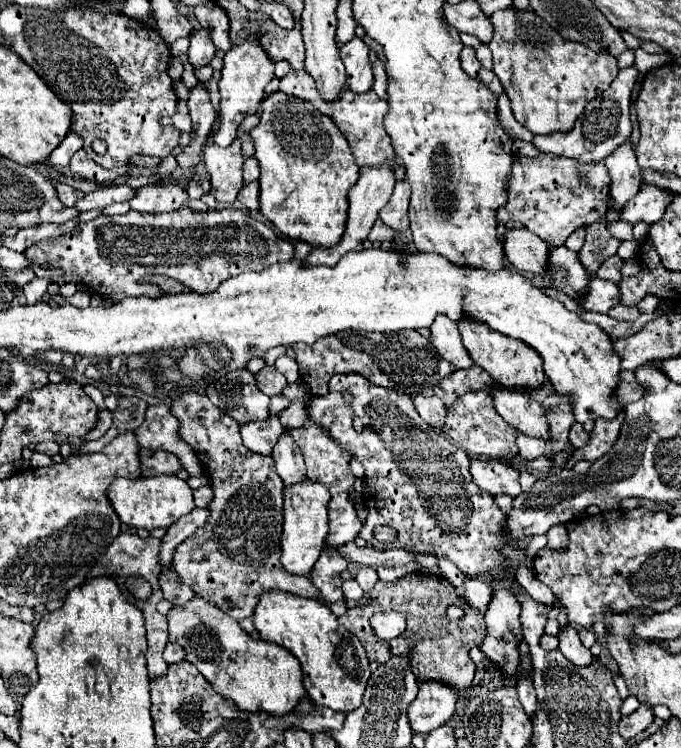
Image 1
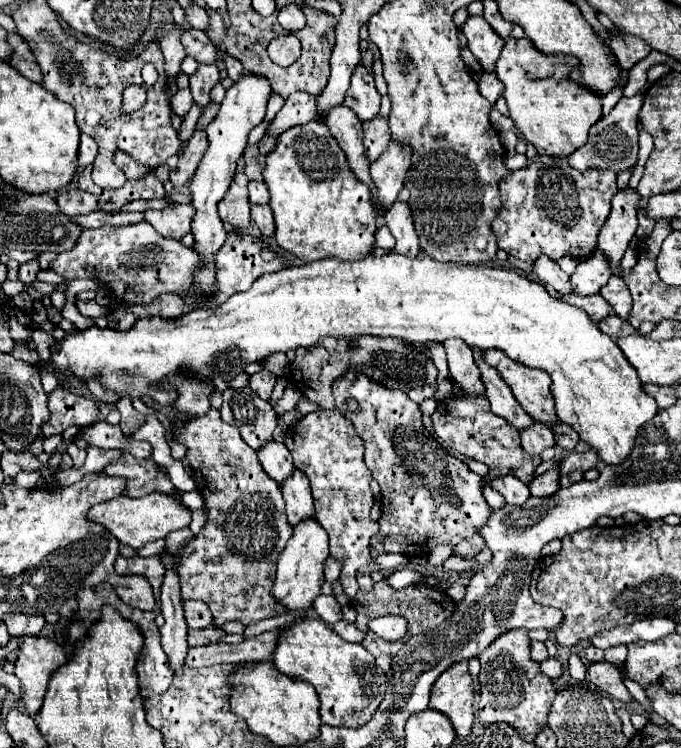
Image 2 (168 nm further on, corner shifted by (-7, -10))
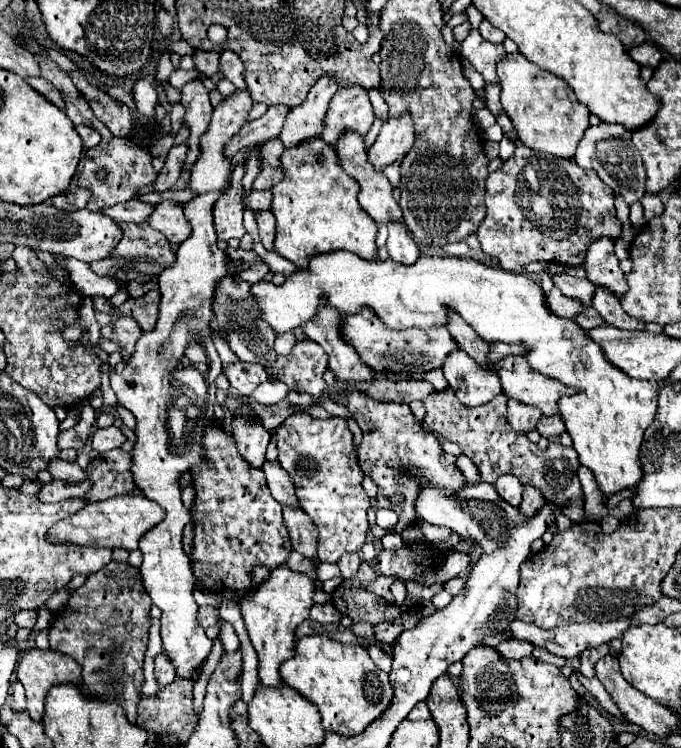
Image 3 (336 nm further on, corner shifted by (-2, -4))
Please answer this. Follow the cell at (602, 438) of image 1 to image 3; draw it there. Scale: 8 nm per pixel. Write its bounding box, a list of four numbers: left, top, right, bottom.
[424,388,584,524]

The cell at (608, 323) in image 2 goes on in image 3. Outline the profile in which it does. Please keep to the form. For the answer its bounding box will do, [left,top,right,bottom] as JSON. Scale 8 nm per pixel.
[574,306,604,330]

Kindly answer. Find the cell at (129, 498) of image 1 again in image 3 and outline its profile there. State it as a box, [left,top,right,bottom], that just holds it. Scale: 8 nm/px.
[48,496,164,550]

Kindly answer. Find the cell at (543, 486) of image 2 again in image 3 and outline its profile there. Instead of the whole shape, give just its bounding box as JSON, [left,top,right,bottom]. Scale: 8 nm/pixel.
[520,486,544,518]

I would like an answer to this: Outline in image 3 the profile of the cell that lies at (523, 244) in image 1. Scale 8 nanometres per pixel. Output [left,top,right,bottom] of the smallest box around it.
[552,274,596,306]

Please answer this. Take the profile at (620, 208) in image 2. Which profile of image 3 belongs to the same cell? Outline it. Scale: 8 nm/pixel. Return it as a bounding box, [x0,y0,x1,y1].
[584,238,628,298]

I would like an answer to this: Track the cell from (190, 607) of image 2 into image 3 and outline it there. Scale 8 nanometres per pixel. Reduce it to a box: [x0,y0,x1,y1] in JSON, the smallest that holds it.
[198,606,220,628]

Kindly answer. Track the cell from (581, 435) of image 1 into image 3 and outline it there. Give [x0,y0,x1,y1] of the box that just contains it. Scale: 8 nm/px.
[536,416,564,438]

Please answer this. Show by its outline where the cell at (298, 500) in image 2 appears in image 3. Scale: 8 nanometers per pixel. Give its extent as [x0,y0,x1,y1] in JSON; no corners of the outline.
[284,508,318,564]

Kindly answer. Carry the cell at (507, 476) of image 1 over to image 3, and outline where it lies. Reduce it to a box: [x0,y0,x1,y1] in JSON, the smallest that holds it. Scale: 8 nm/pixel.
[496,476,522,506]

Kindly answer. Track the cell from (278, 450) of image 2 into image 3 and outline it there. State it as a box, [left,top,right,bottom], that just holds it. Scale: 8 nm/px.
[264,462,298,508]

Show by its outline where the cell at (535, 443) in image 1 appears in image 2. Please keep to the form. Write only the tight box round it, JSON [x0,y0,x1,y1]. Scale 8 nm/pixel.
[521,422,555,456]

